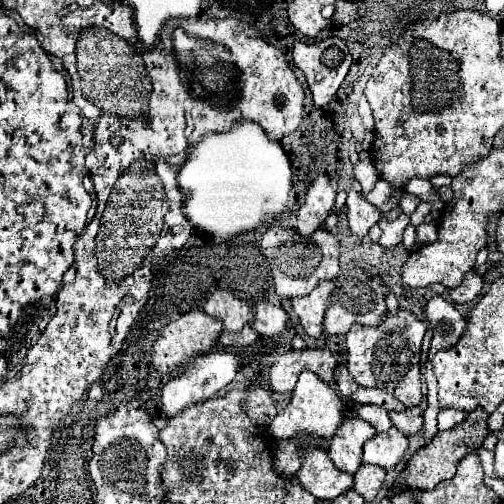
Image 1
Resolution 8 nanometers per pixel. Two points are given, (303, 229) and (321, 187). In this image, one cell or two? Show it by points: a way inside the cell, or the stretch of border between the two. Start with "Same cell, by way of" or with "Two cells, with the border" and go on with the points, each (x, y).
Same cell, by way of (305, 216)

